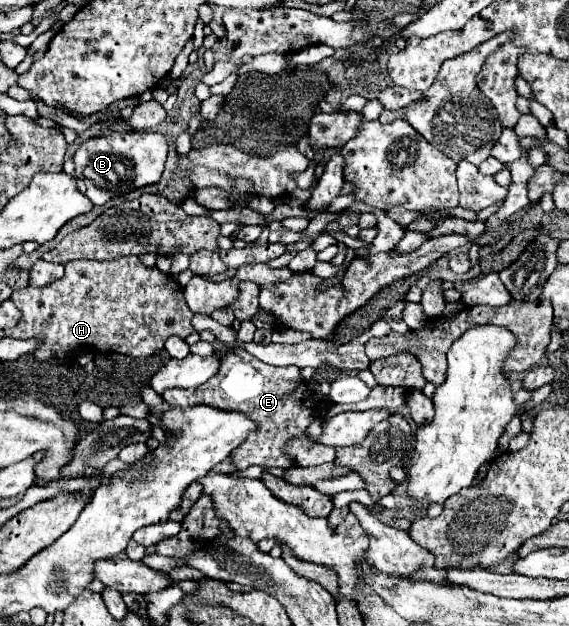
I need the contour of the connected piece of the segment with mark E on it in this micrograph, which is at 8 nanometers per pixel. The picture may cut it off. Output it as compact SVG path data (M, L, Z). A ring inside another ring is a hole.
M235 347L229 353L221 357L221 367L215 377L199 385L197 389L167 389L161 395L171 407L191 407L191 405L209 405L215 409L225 411L239 411L247 415L251 421L255 421L257 431L243 439L243 443L233 449L231 463L237 467L237 471L247 469L249 465L259 465L263 469L279 467L285 469L287 465L293 465L285 455L283 447L287 441L299 437L309 427L315 409L305 407L303 403L311 399L311 393L305 385L305 381L299 375L299 367L273 367L257 357L251 357L245 349Z

